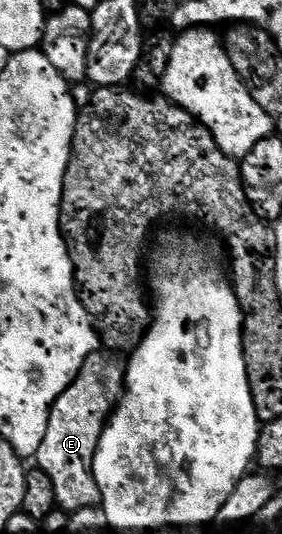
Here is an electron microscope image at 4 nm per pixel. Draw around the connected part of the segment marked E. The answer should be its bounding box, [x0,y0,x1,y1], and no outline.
[35,350,126,514]

